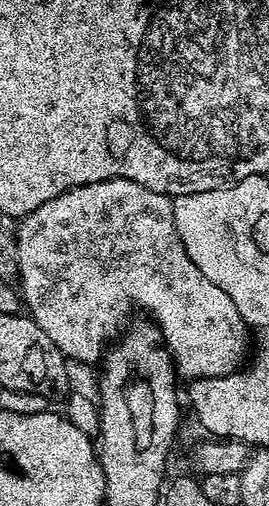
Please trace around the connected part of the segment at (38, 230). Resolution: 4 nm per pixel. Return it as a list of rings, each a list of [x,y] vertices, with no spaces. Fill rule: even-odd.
[[[107,179],[75,187],[54,197],[54,201],[46,201],[46,205],[38,205],[38,209],[34,209],[19,220],[16,229],[16,256],[18,257],[18,280],[20,279],[18,291],[22,296],[22,303],[27,314],[36,322],[38,329],[42,329],[42,333],[46,333],[46,337],[50,337],[50,341],[54,341],[54,345],[58,345],[64,358],[73,363],[99,364],[106,348],[117,338],[118,332],[125,326],[124,318],[131,313],[132,307],[141,307],[148,314],[145,316],[150,317],[151,322],[159,327],[161,340],[168,348],[168,352],[172,354],[177,376],[181,380],[213,379],[223,375],[233,375],[235,371],[241,370],[242,364],[245,362],[246,352],[250,347],[250,332],[244,326],[244,319],[238,313],[234,301],[230,297],[226,297],[226,293],[222,293],[222,289],[218,289],[218,285],[214,285],[214,281],[210,281],[210,277],[202,277],[202,269],[198,269],[198,265],[194,265],[194,261],[190,261],[176,232],[174,209],[169,196],[154,193],[129,179]]]

